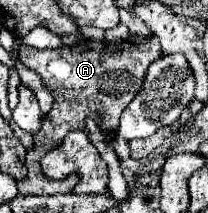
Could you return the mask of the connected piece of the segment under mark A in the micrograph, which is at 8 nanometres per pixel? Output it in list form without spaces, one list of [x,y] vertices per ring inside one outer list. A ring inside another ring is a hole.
[[[151,36],[145,44],[135,44],[131,40],[125,40],[125,42],[95,42],[95,40],[81,40],[77,42],[75,46],[61,46],[61,48],[55,48],[55,50],[37,50],[37,48],[31,48],[31,46],[21,46],[19,50],[19,58],[21,62],[37,72],[43,80],[43,84],[47,86],[47,90],[53,94],[55,98],[55,104],[53,104],[53,110],[45,116],[43,120],[43,126],[41,126],[41,132],[35,134],[35,148],[27,152],[27,176],[17,182],[19,186],[19,194],[23,196],[31,196],[31,194],[43,194],[43,196],[49,196],[49,194],[65,194],[65,192],[73,192],[73,186],[77,186],[79,182],[79,174],[71,174],[67,176],[65,180],[51,180],[47,178],[43,172],[41,172],[41,158],[43,154],[47,154],[47,150],[53,150],[55,146],[59,146],[59,142],[63,142],[63,138],[73,132],[73,130],[83,130],[87,132],[85,128],[85,120],[91,118],[95,120],[95,124],[101,128],[101,132],[105,136],[113,136],[119,128],[119,116],[123,112],[123,108],[127,108],[127,104],[137,96],[137,92],[141,90],[141,84],[143,84],[143,78],[147,74],[147,68],[151,62],[155,62],[157,58],[161,58],[161,46],[159,46],[159,40],[155,36]]]

